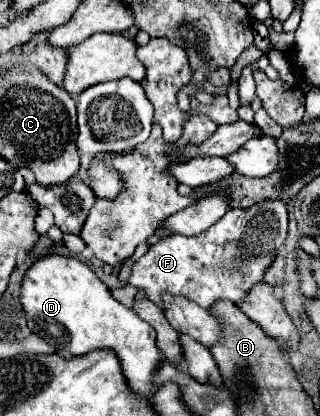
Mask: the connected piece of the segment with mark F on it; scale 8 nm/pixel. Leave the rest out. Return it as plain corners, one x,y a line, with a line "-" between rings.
282,200
258,202
248,210
230,208
216,224
198,236
168,236
152,244
134,264
130,284
142,288
154,304
164,308
162,292
184,296
202,308
212,308
218,300
240,304
254,284
264,280
264,272
280,254
288,232
288,210

